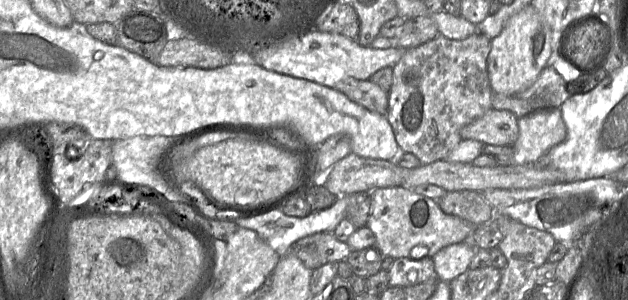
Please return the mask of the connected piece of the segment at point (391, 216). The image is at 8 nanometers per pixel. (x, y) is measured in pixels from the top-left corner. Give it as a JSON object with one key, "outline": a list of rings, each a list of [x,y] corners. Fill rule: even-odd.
{"outline":[[[403,186],[377,188],[369,193],[369,197],[371,207],[366,225],[376,238],[376,249],[383,256],[393,259],[433,257],[449,245],[464,243],[477,227],[457,216],[444,213],[437,201]]]}

